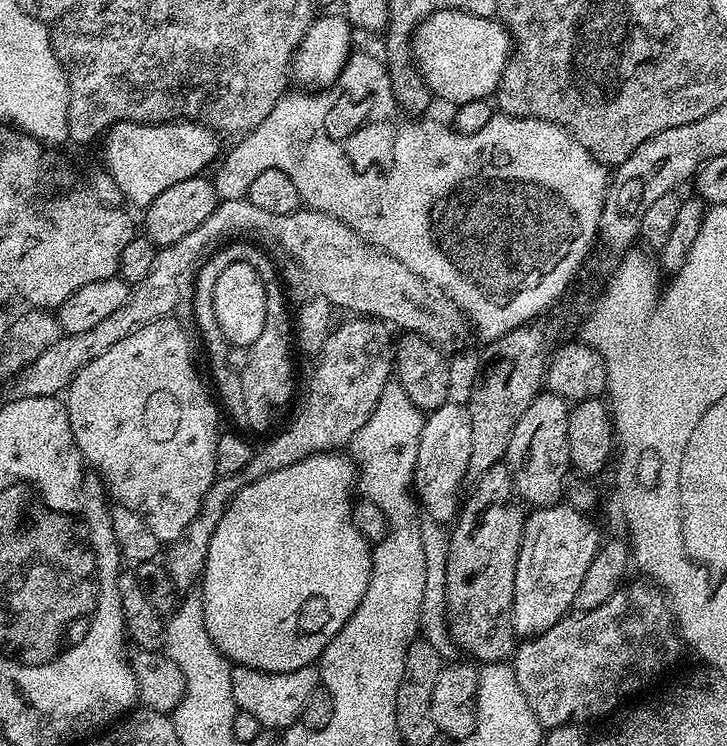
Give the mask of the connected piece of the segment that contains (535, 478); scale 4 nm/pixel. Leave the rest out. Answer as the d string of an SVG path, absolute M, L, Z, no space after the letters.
M541 391L540 395L534 398L534 402L530 402L530 406L526 406L526 414L522 414L522 418L518 418L518 426L514 426L514 434L510 434L506 463L512 472L517 497L532 508L549 508L552 504L561 503L562 497L565 495L564 482L570 475L569 411L569 401L558 398L553 392Z

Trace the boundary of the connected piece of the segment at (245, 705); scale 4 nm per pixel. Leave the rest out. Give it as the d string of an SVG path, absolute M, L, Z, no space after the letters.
M237 664L230 674L230 690L234 690L237 709L258 718L260 727L264 730L293 727L306 706L306 698L310 698L310 694L314 694L314 690L318 687L321 687L320 670L316 666L289 672L267 672Z

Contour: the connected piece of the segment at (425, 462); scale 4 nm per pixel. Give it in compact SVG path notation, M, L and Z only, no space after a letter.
M449 402L427 413L418 442L412 486L423 515L445 526L455 521L462 506L460 487L468 480L470 466L470 414L463 403Z

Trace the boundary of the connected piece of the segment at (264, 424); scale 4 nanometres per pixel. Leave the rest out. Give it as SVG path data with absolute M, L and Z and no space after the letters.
M257 246L256 256L244 256L244 262L246 266L254 266L254 270L258 270L266 290L266 326L262 326L262 334L258 334L258 339L243 353L244 368L239 369L242 398L248 411L247 427L264 432L271 424L279 425L285 419L284 411L292 400L294 316L286 299L277 261L272 261L268 252Z

